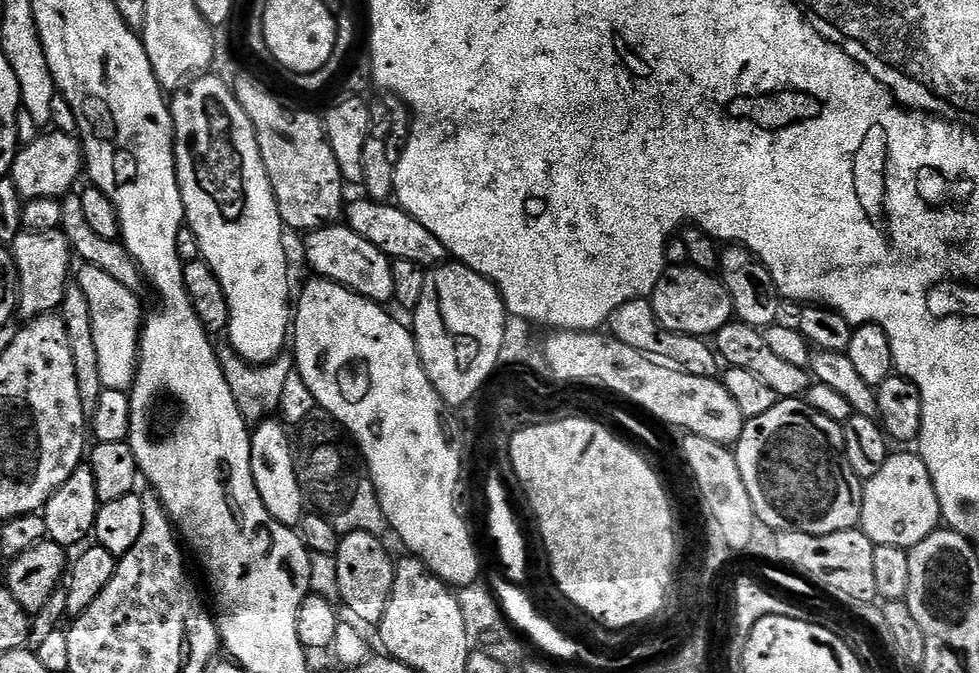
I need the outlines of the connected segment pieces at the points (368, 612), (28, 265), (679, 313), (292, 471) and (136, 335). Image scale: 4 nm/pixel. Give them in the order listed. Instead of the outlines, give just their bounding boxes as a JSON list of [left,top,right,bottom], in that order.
[[335,532,396,625],[10,230,74,322],[650,267,733,338],[251,418,306,529],[78,263,142,392]]

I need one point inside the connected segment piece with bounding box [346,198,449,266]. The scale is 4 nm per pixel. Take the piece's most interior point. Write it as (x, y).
(402, 237)

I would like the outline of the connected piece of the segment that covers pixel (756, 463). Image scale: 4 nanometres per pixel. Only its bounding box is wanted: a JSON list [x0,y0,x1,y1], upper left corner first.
[734,399,861,536]

